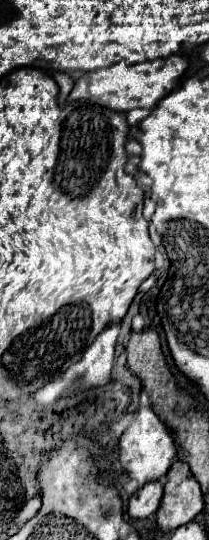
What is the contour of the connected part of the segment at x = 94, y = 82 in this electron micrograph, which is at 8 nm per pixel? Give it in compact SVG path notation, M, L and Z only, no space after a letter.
M173 54L169 58L157 58L157 60L147 60L141 64L133 64L127 66L123 60L117 62L115 66L109 68L101 68L95 72L85 72L81 78L77 78L75 88L71 90L69 98L79 100L93 100L101 106L113 108L117 112L129 112L133 108L153 108L163 96L167 96L167 92L173 92L177 86L177 80L183 76L183 72L187 70L189 60L185 56Z

